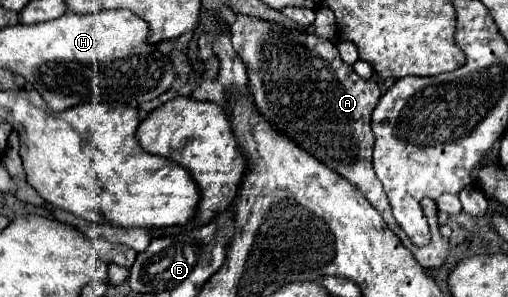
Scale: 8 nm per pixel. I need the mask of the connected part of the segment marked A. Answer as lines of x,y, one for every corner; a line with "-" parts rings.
236,18
232,24
232,46
246,66
254,104
258,112
262,112
264,120
280,136
290,138
302,150
310,152
316,160
354,184
368,198
368,202
382,212
388,228
400,238
400,242
416,256
422,266
440,268
450,254
450,238
444,238
438,230
436,204
430,198
422,198
422,210
428,218
432,242
424,248
418,248
408,240
392,216
388,196
372,168
374,136
370,130
370,114
382,94
376,78
362,80
354,68
340,58
332,40
316,34
306,34
300,28
286,28
284,24
264,22
258,18

